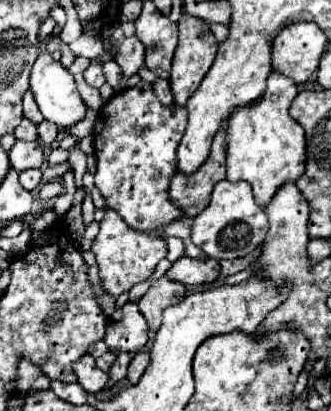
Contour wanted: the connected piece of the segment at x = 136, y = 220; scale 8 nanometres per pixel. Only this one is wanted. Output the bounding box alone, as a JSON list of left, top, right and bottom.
[93,80,187,232]

